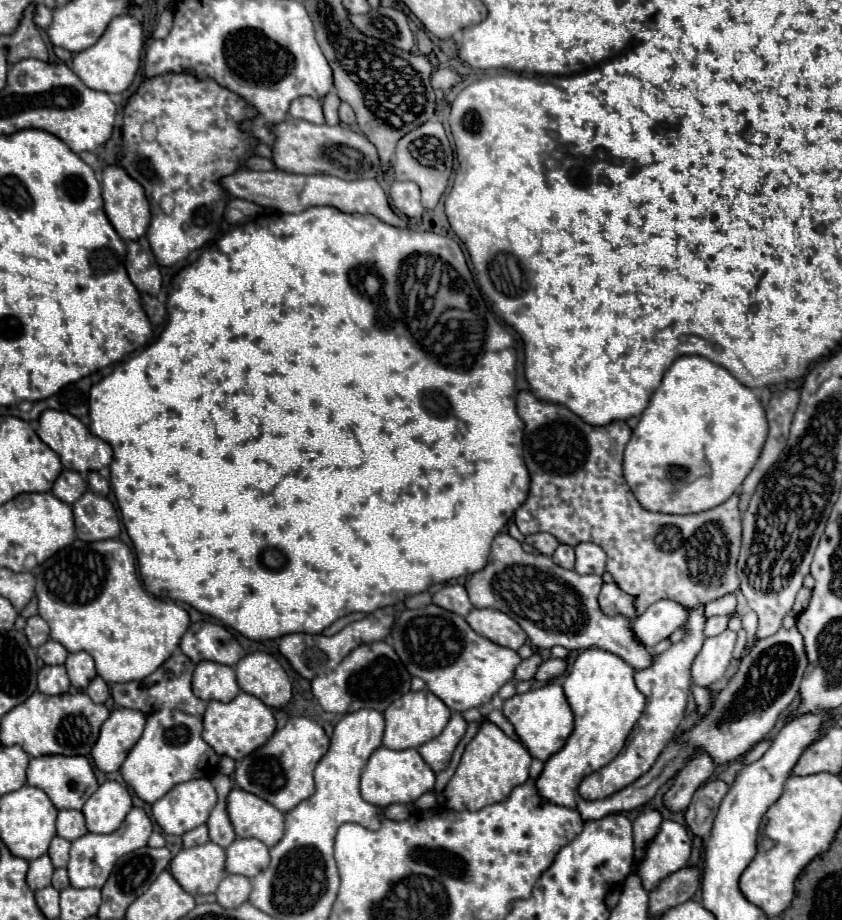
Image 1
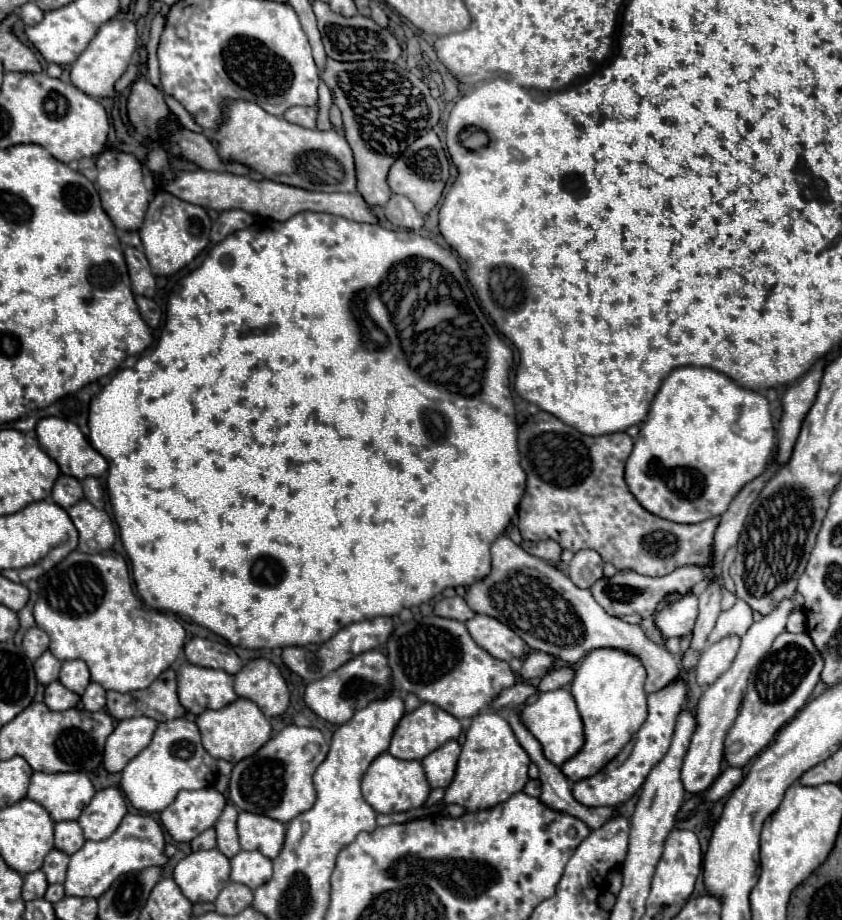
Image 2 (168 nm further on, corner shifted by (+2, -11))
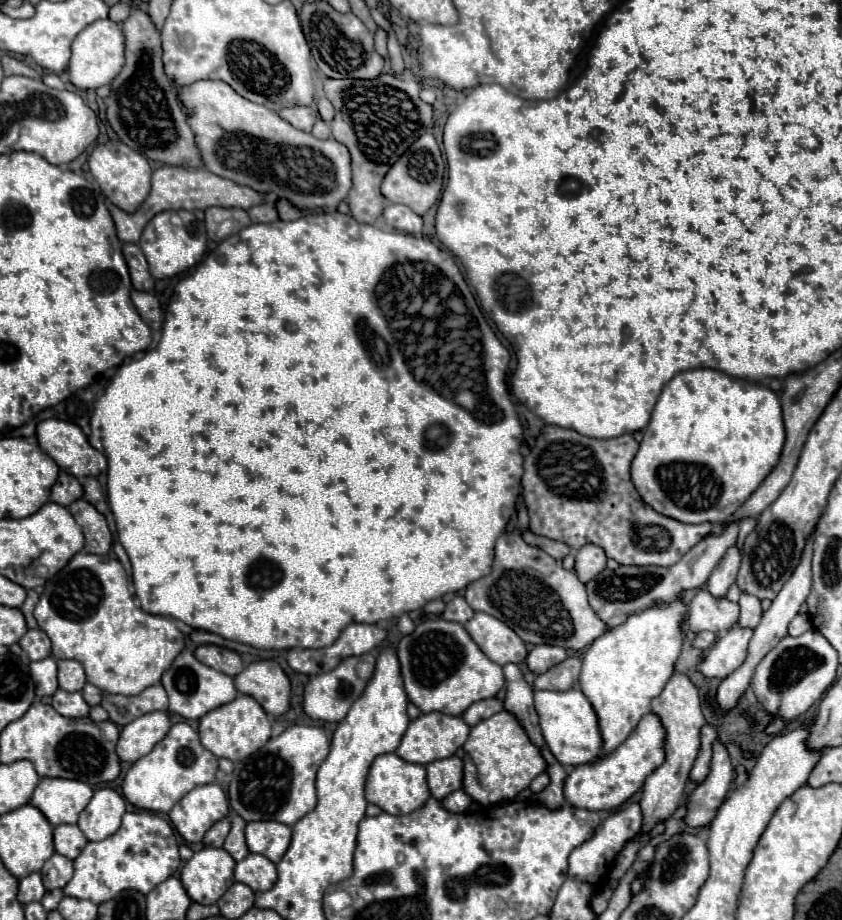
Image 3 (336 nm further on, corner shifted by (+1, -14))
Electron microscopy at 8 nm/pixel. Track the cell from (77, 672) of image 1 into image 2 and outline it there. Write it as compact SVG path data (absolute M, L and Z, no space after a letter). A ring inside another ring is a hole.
M62 661L62 671L60 671L60 683L74 691L76 695L82 695L82 691L90 683L90 671L84 661Z

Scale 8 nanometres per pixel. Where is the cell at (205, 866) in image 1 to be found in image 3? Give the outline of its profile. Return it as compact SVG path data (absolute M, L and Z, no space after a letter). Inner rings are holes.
M203 848L185 862L181 882L193 902L215 904L233 880L235 860L223 848Z

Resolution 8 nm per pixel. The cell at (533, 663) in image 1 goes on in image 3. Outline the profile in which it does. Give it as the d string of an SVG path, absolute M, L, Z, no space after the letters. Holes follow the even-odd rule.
M535 646L527 656L527 666L533 674L543 674L565 658L567 650L563 650L561 646Z

